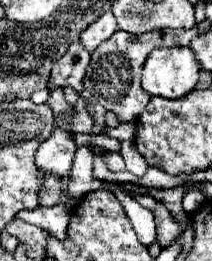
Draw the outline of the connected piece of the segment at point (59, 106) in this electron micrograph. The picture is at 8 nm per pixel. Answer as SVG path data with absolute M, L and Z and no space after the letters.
M53 90L51 94L49 94L49 100L47 100L47 104L51 106L51 110L53 110L53 116L55 118L59 118L59 116L67 116L67 114L71 114L73 112L73 104L69 104L67 100L65 100L65 96L63 96L63 90Z

